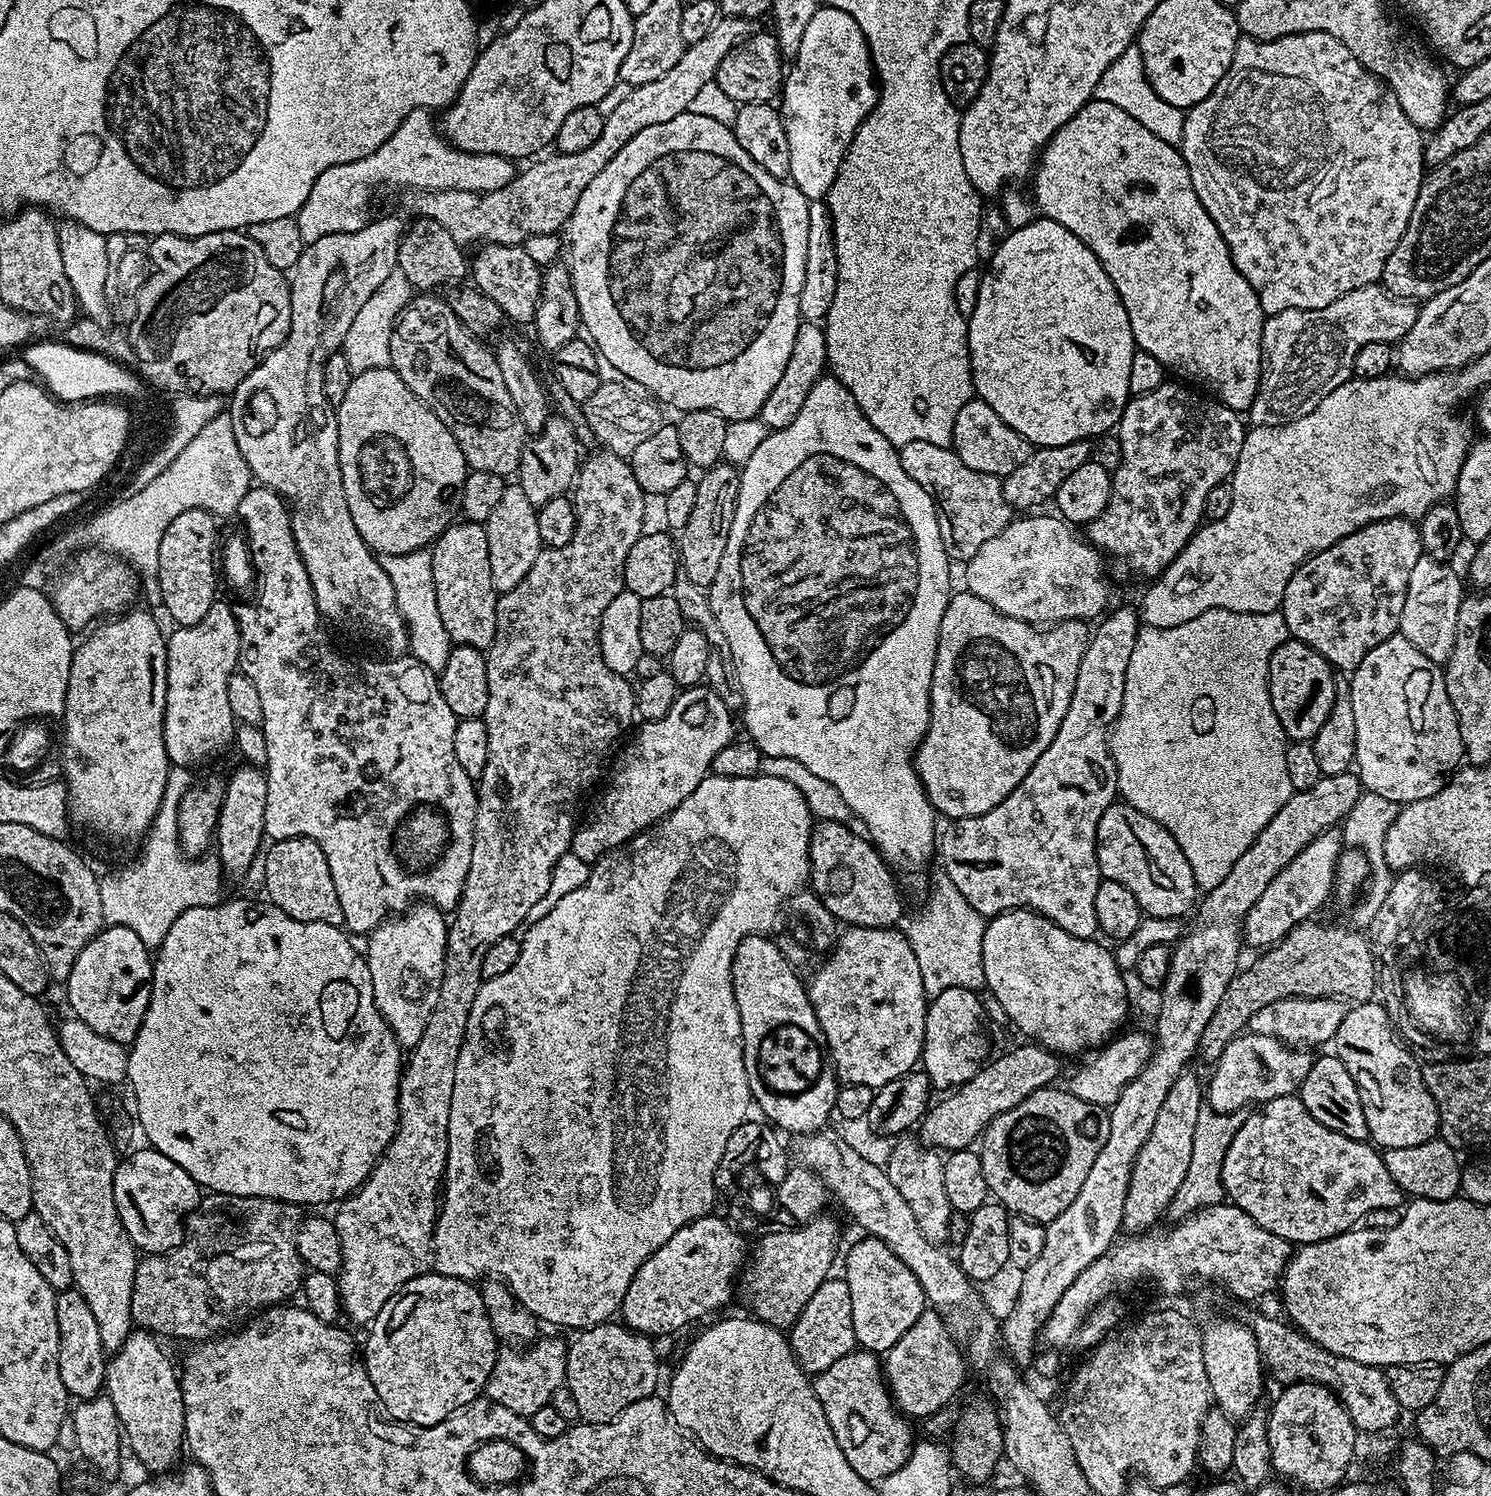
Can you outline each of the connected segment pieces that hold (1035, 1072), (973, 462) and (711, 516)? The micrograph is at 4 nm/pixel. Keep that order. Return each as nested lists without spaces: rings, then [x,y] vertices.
[[[1024,1042],[1021,1048],[1012,1048],[1009,1052],[1001,1054],[997,1060],[989,1059],[981,1068],[980,1072],[974,1074],[969,1081],[949,1091],[945,1100],[940,1100],[931,1105],[924,1114],[924,1119],[918,1125],[918,1136],[925,1145],[931,1146],[937,1150],[943,1150],[945,1153],[957,1152],[959,1148],[972,1148],[983,1137],[984,1129],[998,1114],[1018,1106],[1022,1098],[1030,1098],[1034,1090],[1042,1090],[1049,1087],[1060,1076],[1061,1057],[1050,1049],[1044,1048],[1035,1042]]]
[[[973,398],[958,410],[958,418],[954,418],[954,434],[950,445],[953,452],[970,466],[970,470],[978,470],[982,474],[991,476],[1009,476],[1018,466],[1022,466],[1028,460],[1028,455],[1033,452],[1033,445],[1029,444],[1017,434],[990,406],[986,401]]]
[[[721,462],[703,473],[696,480],[698,498],[686,526],[678,532],[678,555],[682,576],[701,590],[712,587],[718,578],[718,566],[722,566],[722,554],[726,554],[726,542],[730,538],[730,526],[736,513],[736,499],[740,493],[741,469],[735,464]]]

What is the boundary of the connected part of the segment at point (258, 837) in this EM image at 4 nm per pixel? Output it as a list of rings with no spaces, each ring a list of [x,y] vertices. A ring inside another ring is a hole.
[[[243,766],[236,768],[232,772],[232,777],[227,777],[224,785],[224,801],[220,807],[220,817],[216,823],[216,834],[214,837],[215,847],[218,849],[220,867],[225,873],[244,872],[252,863],[257,863],[258,857],[262,852],[262,845],[265,843],[264,834],[264,815],[266,814],[266,794],[268,793],[267,775],[259,767]]]

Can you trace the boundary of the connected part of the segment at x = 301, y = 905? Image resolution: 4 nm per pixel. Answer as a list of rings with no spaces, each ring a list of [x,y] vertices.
[[[301,836],[278,840],[267,845],[262,864],[263,860],[264,888],[268,891],[267,899],[274,907],[298,922],[343,925],[338,890],[334,890],[334,878],[330,874],[330,866],[326,866],[326,854],[322,854],[322,846],[318,846],[318,842]]]

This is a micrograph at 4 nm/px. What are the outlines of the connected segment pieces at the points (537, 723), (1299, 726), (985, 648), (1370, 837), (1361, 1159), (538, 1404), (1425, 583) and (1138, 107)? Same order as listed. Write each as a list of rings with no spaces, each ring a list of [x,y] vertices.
[[[596,450],[596,453],[594,453],[593,456],[589,458],[589,460],[587,457],[587,459],[585,459],[583,463],[581,463],[580,470],[576,473],[574,477],[574,491],[571,493],[570,499],[572,504],[576,508],[576,529],[574,530],[574,538],[570,538],[570,542],[566,542],[566,546],[558,546],[557,548],[544,548],[542,551],[540,551],[540,553],[538,554],[538,558],[534,558],[534,566],[530,566],[530,570],[526,574],[526,578],[522,578],[522,582],[518,582],[518,586],[514,586],[514,590],[503,593],[503,595],[501,595],[496,601],[496,629],[494,630],[492,645],[489,646],[489,648],[486,650],[486,686],[488,687],[488,697],[486,698],[486,710],[484,711],[484,715],[482,717],[484,725],[486,726],[486,734],[490,738],[490,754],[486,758],[486,770],[480,775],[480,777],[478,777],[478,795],[476,797],[476,829],[474,830],[474,842],[472,843],[472,853],[470,854],[470,870],[468,871],[468,877],[466,878],[466,882],[464,883],[464,893],[460,895],[460,902],[456,905],[454,909],[454,915],[456,915],[456,917],[451,917],[450,920],[450,927],[448,930],[448,951],[444,954],[444,977],[442,978],[442,986],[440,987],[438,1006],[434,1006],[434,1010],[430,1014],[430,1022],[426,1022],[426,1030],[422,1030],[422,1038],[418,1042],[418,1046],[414,1046],[410,1049],[409,1056],[412,1057],[410,1057],[409,1060],[407,1057],[406,1063],[403,1065],[400,1074],[400,1089],[398,1090],[398,1126],[396,1127],[394,1138],[390,1143],[388,1143],[388,1145],[386,1146],[386,1150],[383,1154],[380,1155],[380,1159],[377,1160],[376,1165],[372,1167],[372,1173],[370,1173],[364,1179],[363,1184],[361,1184],[360,1187],[357,1188],[351,1196],[339,1201],[337,1208],[340,1209],[337,1210],[336,1216],[334,1215],[334,1223],[336,1225],[336,1229],[338,1230],[338,1238],[340,1239],[341,1246],[340,1271],[338,1273],[338,1279],[336,1281],[337,1290],[340,1296],[340,1306],[343,1315],[348,1315],[349,1318],[352,1319],[353,1322],[356,1324],[367,1325],[371,1320],[373,1320],[378,1314],[378,1310],[382,1310],[382,1306],[386,1306],[386,1302],[390,1299],[390,1297],[393,1296],[394,1293],[397,1292],[403,1284],[405,1284],[406,1282],[410,1282],[416,1276],[421,1275],[421,1273],[425,1271],[426,1265],[429,1263],[430,1237],[432,1234],[432,1229],[436,1223],[438,1197],[441,1195],[442,1192],[444,1167],[446,1166],[446,1158],[448,1157],[448,1127],[450,1126],[450,1098],[454,1094],[454,1070],[456,1069],[456,1063],[458,1062],[460,1047],[462,1046],[462,1042],[464,1041],[464,1031],[466,1030],[466,1022],[468,1021],[468,1011],[470,1010],[470,1006],[474,1002],[474,998],[478,994],[478,990],[480,989],[482,983],[482,977],[480,974],[480,971],[482,970],[482,958],[486,958],[486,950],[490,950],[490,946],[494,946],[494,942],[498,942],[498,938],[506,938],[507,936],[513,935],[513,933],[517,931],[515,928],[518,927],[520,923],[522,923],[521,925],[523,925],[525,921],[528,920],[530,910],[534,910],[534,906],[538,906],[538,902],[546,894],[546,890],[550,890],[550,878],[554,874],[556,863],[560,858],[562,858],[562,854],[566,854],[567,852],[569,852],[572,847],[572,836],[574,835],[578,827],[578,819],[576,820],[576,807],[579,806],[580,799],[582,799],[584,796],[584,791],[586,791],[587,788],[590,787],[591,784],[594,783],[595,780],[598,779],[600,776],[600,767],[602,767],[604,764],[604,760],[600,756],[606,755],[612,747],[614,747],[613,749],[617,747],[616,739],[618,739],[619,736],[622,735],[628,727],[630,727],[629,729],[633,727],[632,720],[634,721],[634,717],[636,716],[636,694],[633,685],[628,685],[629,681],[625,679],[625,677],[616,676],[614,674],[614,670],[610,670],[610,666],[606,666],[606,658],[602,658],[602,646],[600,645],[600,623],[602,622],[602,614],[606,614],[606,606],[610,606],[610,602],[614,602],[614,598],[618,598],[618,594],[625,591],[624,567],[626,566],[626,554],[630,554],[630,546],[634,546],[634,542],[638,542],[638,538],[645,531],[646,528],[646,525],[644,525],[644,500],[646,501],[646,494],[642,489],[640,489],[638,478],[634,478],[634,470],[632,469],[632,465],[627,459],[625,459],[625,457],[619,456],[618,454],[614,454],[613,452],[607,450]]]
[[[1289,638],[1282,646],[1278,646],[1278,650],[1274,650],[1268,671],[1270,702],[1289,741],[1310,742],[1318,730],[1322,730],[1336,701],[1336,681],[1332,665],[1322,658],[1322,654],[1318,654],[1318,650],[1306,646],[1301,640]]]
[[[961,590],[961,592],[953,591],[948,597],[948,605],[942,614],[942,626],[938,634],[938,646],[936,647],[936,657],[934,658],[934,670],[932,671],[932,685],[930,686],[930,714],[932,721],[928,724],[928,729],[924,735],[924,740],[919,748],[916,749],[916,773],[920,775],[920,781],[924,787],[924,793],[928,795],[928,801],[932,803],[932,807],[936,809],[941,817],[948,816],[949,821],[962,820],[965,816],[981,816],[990,811],[994,806],[998,806],[998,802],[1002,802],[1014,791],[1018,786],[1018,782],[1022,782],[1022,778],[1026,778],[1026,774],[1034,766],[1034,762],[1038,762],[1038,758],[1042,754],[1042,750],[1046,750],[1046,746],[1050,746],[1050,742],[1054,738],[1054,734],[1058,734],[1058,726],[1062,726],[1062,718],[1066,718],[1066,710],[1070,706],[1070,698],[1074,694],[1074,682],[1078,678],[1078,666],[1082,666],[1082,654],[1086,654],[1086,646],[1088,645],[1088,637],[1090,628],[1085,621],[1082,620],[1064,620],[1060,624],[1054,624],[1048,627],[1040,627],[1035,624],[1027,624],[1018,618],[1010,618],[1006,614],[1002,614],[998,610],[994,610],[994,606],[990,606],[990,602],[986,602],[982,598],[978,598],[972,592]]]
[[[1363,791],[1361,796],[1351,807],[1350,814],[1344,817],[1341,826],[1341,836],[1345,847],[1356,847],[1368,860],[1370,876],[1369,886],[1365,889],[1363,904],[1357,903],[1355,910],[1350,916],[1349,923],[1354,926],[1367,926],[1374,922],[1375,915],[1378,914],[1379,907],[1382,906],[1383,900],[1386,899],[1395,880],[1393,871],[1389,869],[1384,858],[1385,836],[1389,832],[1390,826],[1397,817],[1400,806],[1390,802],[1388,798],[1383,798],[1380,794],[1374,794],[1370,791]]]
[[[1299,1095],[1267,1100],[1252,1111],[1247,1113],[1248,1117],[1241,1119],[1226,1150],[1221,1166],[1221,1182],[1231,1203],[1250,1214],[1250,1218],[1254,1218],[1262,1230],[1278,1234],[1278,1238],[1287,1240],[1293,1246],[1313,1244],[1352,1231],[1363,1221],[1360,1219],[1371,1212],[1401,1207],[1400,1187],[1394,1178],[1390,1178],[1383,1155],[1371,1143],[1346,1138],[1346,1134],[1338,1134],[1322,1126],[1322,1122],[1318,1122],[1318,1118],[1306,1110]]]
[[[540,1338],[529,1348],[532,1348],[529,1352],[497,1355],[496,1365],[488,1379],[486,1396],[493,1404],[506,1406],[506,1410],[514,1410],[514,1414],[531,1418],[534,1410],[542,1410],[542,1406],[552,1403],[554,1390],[565,1383],[568,1344]]]
[[[1421,555],[1418,566],[1410,573],[1410,586],[1406,590],[1406,606],[1402,606],[1399,635],[1405,636],[1426,658],[1435,664],[1445,665],[1452,653],[1456,627],[1458,626],[1458,606],[1466,595],[1460,585],[1460,576],[1443,560]]]
[[[1139,47],[1127,48],[1121,56],[1114,58],[1114,62],[1110,62],[1106,74],[1102,74],[1098,82],[1095,99],[1110,102],[1110,106],[1118,106],[1118,110],[1126,110],[1126,114],[1130,114],[1134,122],[1142,122],[1142,126],[1146,126],[1150,134],[1158,134],[1162,142],[1179,145],[1184,129],[1185,109],[1170,106],[1170,102],[1163,100],[1152,89],[1148,75],[1144,73],[1144,63]]]

